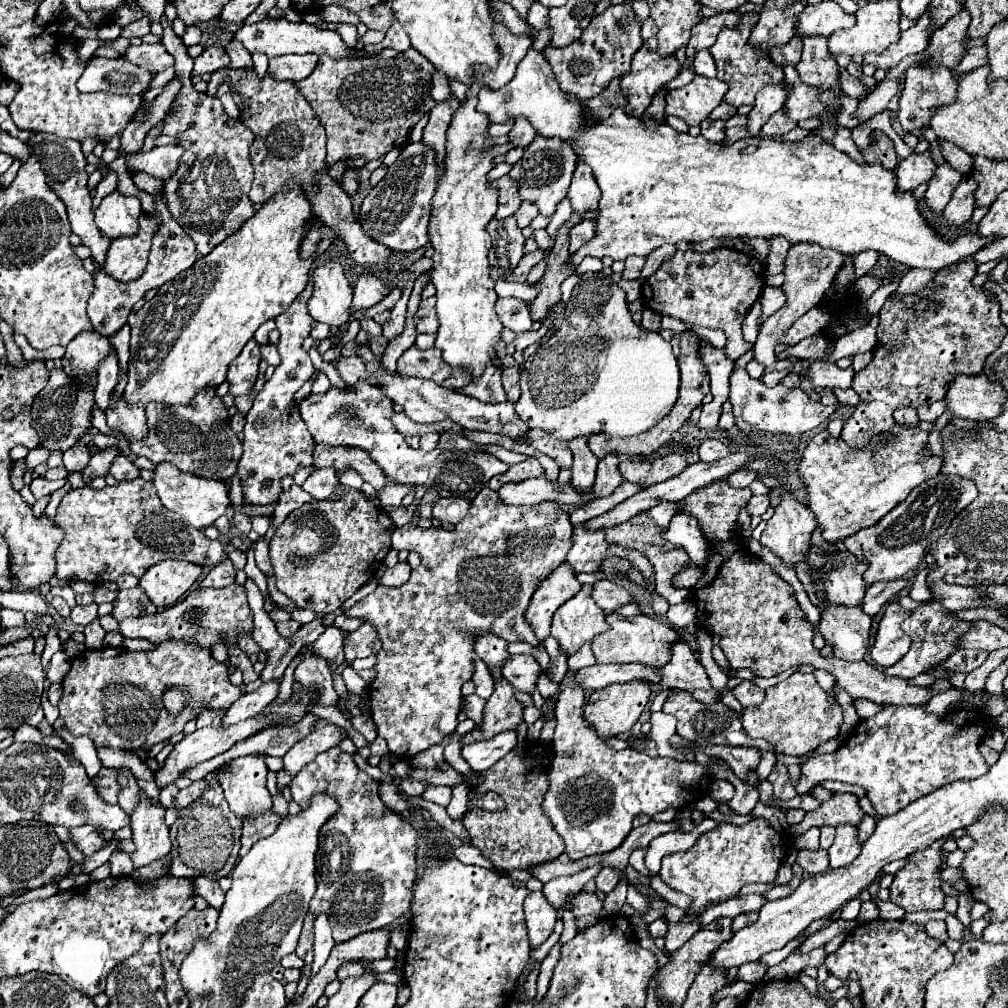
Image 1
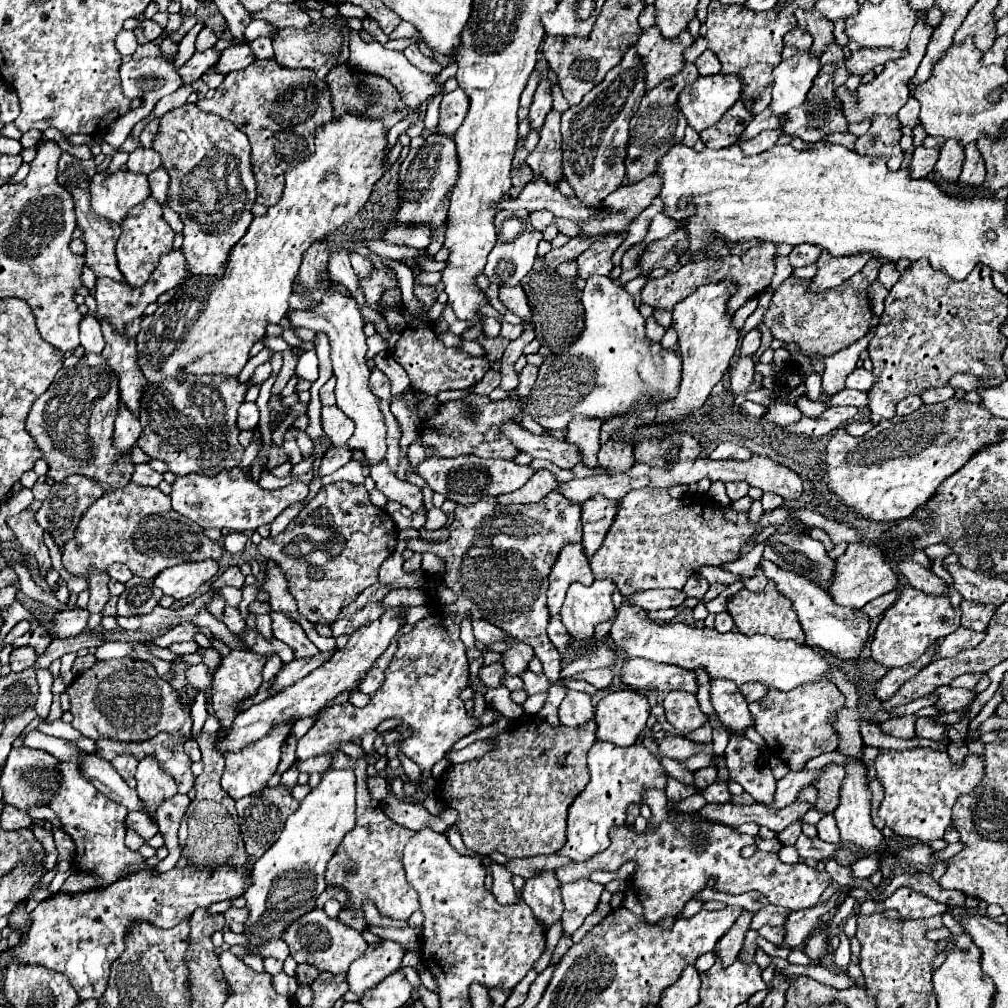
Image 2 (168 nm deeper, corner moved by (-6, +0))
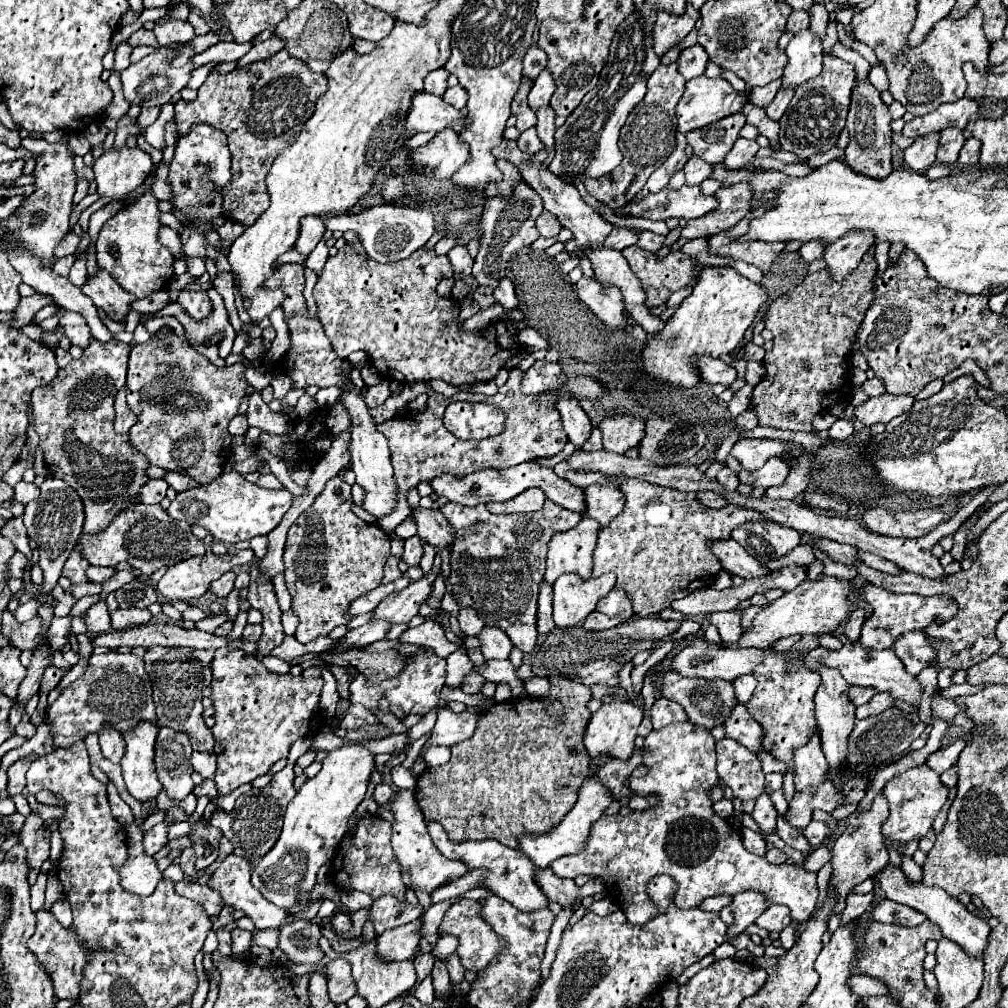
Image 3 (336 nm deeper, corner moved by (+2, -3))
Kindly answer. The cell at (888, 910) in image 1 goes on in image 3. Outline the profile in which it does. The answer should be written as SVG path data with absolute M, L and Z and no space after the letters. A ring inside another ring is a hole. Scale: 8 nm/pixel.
M908 857L902 859L902 871L904 871L904 875L908 877L908 881L912 881L912 883L922 883L922 869L920 869L912 859L908 859Z

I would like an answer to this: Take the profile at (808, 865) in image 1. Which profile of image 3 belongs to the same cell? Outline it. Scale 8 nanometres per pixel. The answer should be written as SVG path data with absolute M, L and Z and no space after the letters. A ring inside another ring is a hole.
M778 817L776 833L778 833L778 837L780 837L786 845L790 845L792 849L798 849L798 851L802 851L802 853L808 853L808 851L812 849L810 843L804 839L804 835L802 835L798 829L790 827L782 817Z

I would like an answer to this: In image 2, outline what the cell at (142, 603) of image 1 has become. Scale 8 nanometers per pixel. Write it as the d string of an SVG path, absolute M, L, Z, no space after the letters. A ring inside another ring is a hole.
M134 576L124 586L126 590L120 594L120 600L118 600L118 616L148 614L158 606L162 598L162 592L148 578Z

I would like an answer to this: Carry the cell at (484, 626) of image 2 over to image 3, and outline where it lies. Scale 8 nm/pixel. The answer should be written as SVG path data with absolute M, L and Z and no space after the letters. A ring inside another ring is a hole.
M462 607L462 609L460 609L458 621L460 621L462 633L466 633L466 635L470 635L470 637L476 637L476 635L482 631L482 627L484 627L484 621L476 615L476 611L472 611L472 609L468 609L468 607Z

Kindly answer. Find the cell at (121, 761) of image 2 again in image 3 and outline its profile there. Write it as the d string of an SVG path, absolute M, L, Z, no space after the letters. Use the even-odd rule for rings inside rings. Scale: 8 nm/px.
M104 727L104 731L100 731L98 737L100 737L100 747L106 759L110 759L112 763L120 763L120 759L124 757L124 747L126 747L124 737L118 731L112 731L110 727Z

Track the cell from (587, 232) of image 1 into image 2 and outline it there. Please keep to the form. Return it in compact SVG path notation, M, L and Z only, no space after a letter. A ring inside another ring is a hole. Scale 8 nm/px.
M608 234L594 242L584 254L578 256L578 276L588 278L594 274L600 276L610 276L610 270L614 268L612 264L612 254L618 250L618 246L624 242L624 234Z

